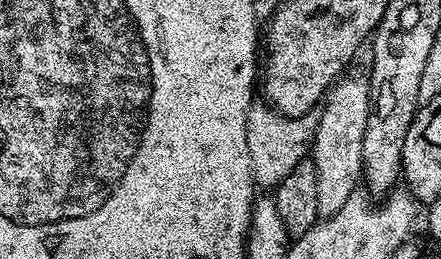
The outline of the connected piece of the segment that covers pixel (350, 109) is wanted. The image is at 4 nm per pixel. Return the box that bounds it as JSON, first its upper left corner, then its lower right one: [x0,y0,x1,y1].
[309,78,371,217]

